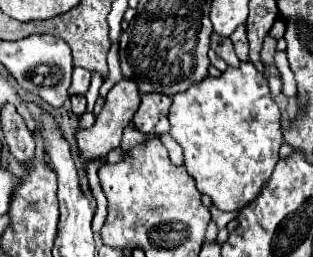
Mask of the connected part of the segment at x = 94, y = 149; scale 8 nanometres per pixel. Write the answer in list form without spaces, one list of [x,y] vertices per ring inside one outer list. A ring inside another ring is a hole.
[[[124,78],[118,84],[114,84],[114,88],[106,96],[106,104],[104,104],[100,116],[96,116],[96,124],[88,130],[78,130],[78,134],[76,134],[78,148],[80,148],[80,158],[82,158],[84,166],[86,166],[88,160],[98,158],[98,156],[106,156],[112,148],[120,146],[122,130],[124,130],[124,126],[130,124],[130,120],[132,120],[134,112],[138,110],[138,106],[140,106],[140,90],[138,90],[136,80]]]

